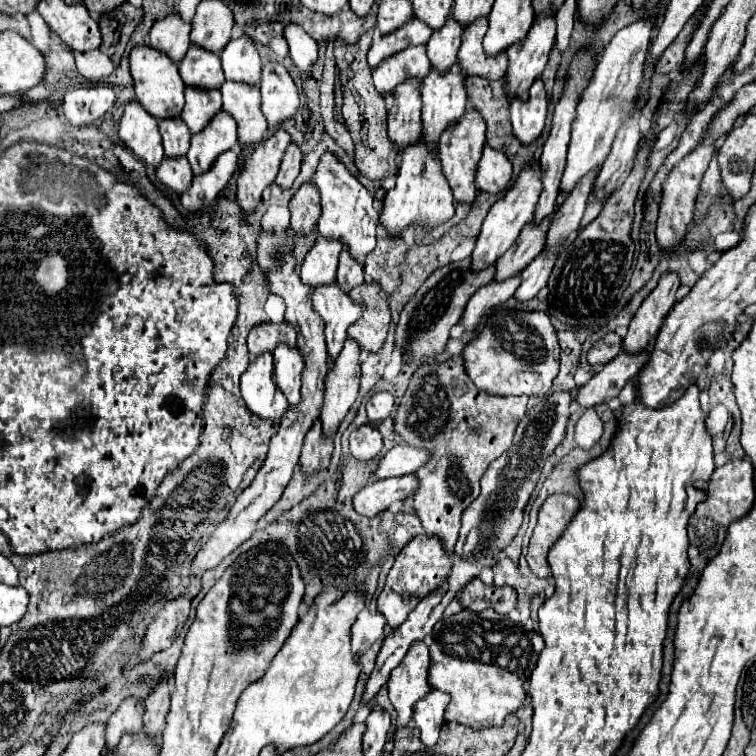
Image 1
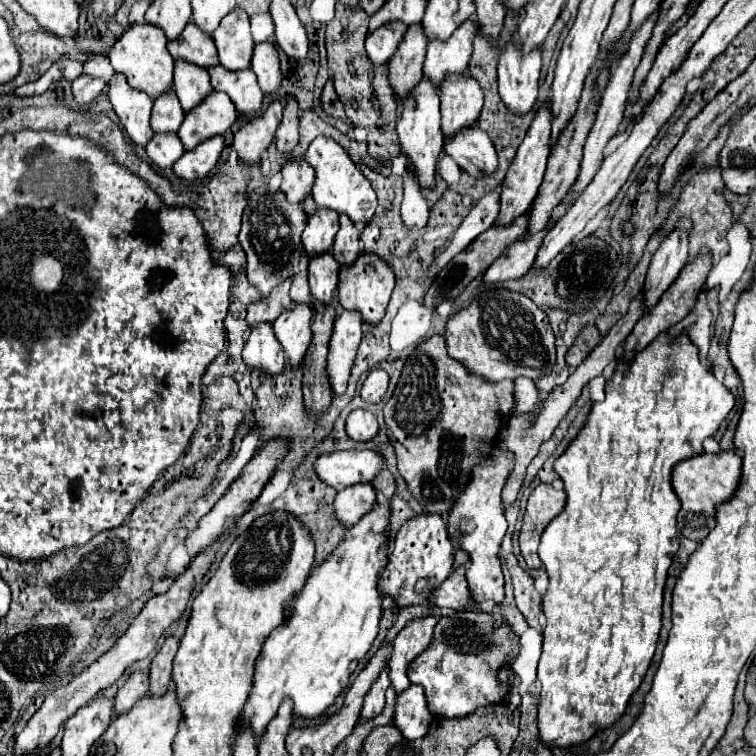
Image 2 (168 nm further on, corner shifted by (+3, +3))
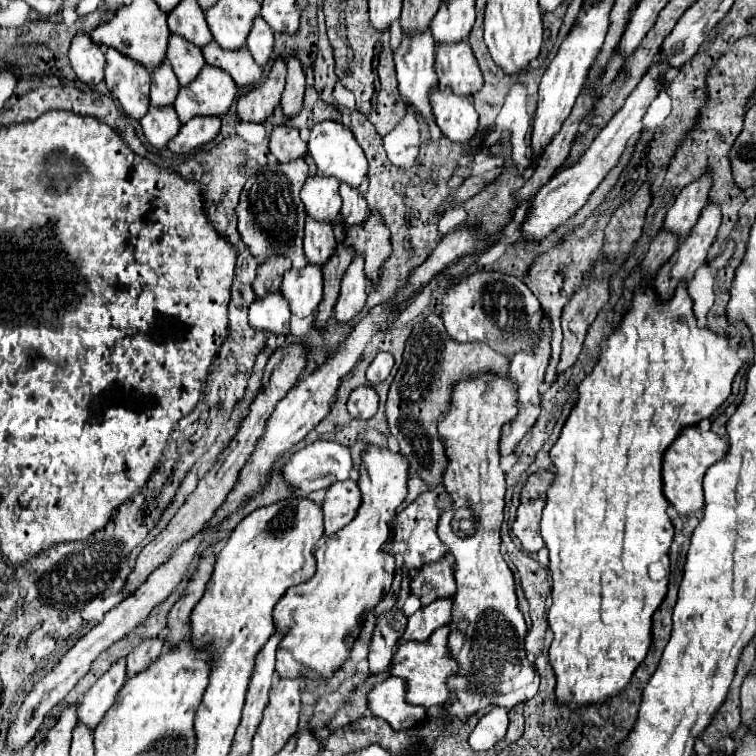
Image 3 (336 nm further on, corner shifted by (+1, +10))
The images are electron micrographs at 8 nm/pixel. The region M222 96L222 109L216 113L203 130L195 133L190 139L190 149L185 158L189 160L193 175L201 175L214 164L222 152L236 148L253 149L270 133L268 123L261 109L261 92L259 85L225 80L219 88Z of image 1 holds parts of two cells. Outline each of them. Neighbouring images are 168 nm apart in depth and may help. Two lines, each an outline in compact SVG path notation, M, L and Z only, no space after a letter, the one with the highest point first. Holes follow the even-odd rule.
M225 80L219 88L222 109L236 120L238 148L253 149L270 133L268 123L261 109L259 85Z
M220 109L203 130L195 133L190 139L190 149L185 158L189 160L193 175L201 175L214 164L214 160L222 155L222 152L230 151L238 146L236 120L225 109Z

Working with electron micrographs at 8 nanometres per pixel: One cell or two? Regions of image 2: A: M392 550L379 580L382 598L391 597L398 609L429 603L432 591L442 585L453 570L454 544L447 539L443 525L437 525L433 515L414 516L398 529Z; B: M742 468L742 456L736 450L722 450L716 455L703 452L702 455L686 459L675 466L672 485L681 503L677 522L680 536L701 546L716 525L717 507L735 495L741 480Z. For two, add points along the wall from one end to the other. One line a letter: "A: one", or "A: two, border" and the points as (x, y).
A: one
B: one

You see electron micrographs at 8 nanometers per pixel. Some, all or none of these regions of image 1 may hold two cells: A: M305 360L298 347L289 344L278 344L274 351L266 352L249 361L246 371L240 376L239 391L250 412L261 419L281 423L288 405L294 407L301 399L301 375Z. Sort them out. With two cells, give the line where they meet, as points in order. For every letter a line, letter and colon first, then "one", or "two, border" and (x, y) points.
A: two, border (272, 353), (272, 378), (275, 386), (289, 404)

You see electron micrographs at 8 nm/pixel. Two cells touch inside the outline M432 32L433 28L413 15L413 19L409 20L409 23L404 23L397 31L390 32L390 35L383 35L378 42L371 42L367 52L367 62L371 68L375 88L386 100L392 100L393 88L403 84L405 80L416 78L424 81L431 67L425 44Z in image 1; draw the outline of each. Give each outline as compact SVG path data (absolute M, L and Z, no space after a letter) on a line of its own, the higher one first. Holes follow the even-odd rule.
M413 15L409 23L404 23L397 31L390 32L390 35L383 35L378 42L371 42L367 52L367 62L370 68L382 63L382 60L409 48L413 45L425 45L428 42L433 28L427 26L422 20Z
M413 45L382 60L382 63L371 69L371 74L376 90L390 101L393 97L393 88L410 78L424 81L430 67L425 45Z

